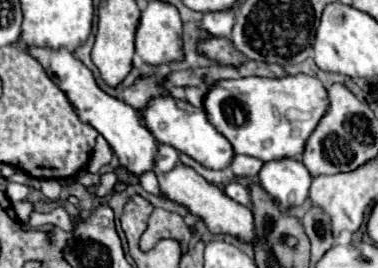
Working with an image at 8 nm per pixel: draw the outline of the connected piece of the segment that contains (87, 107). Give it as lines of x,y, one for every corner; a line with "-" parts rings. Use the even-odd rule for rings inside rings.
29,48
27,50
31,56
35,56
39,60
39,64
43,64
43,68
47,68
47,72
57,78
61,82
61,86
65,88
63,92
67,94
69,102
73,104
75,112
79,114
79,118
87,124
91,124
113,148
113,152
119,158
119,164
125,166
129,172
133,172
135,176
139,176
145,170
153,170
153,160
157,154
157,140
151,136
151,132
141,124
141,118
137,118
137,110
131,108
129,104
105,94
91,70
87,66
83,66
71,52
67,52
65,48
61,50
49,50
49,48

